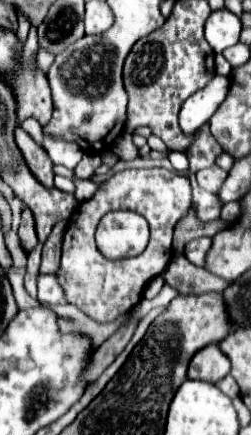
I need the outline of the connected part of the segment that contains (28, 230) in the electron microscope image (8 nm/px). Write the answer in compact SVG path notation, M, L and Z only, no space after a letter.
M22 207L22 223L20 223L18 235L20 235L20 241L22 241L26 251L30 251L38 243L38 237L36 237L36 231L34 231L34 217L28 211L28 207Z

